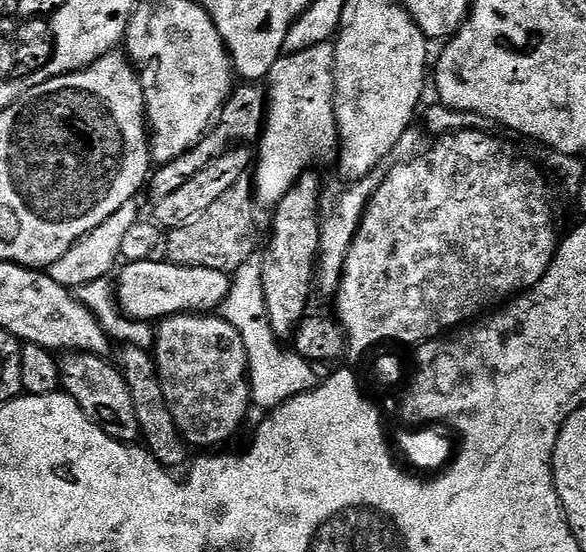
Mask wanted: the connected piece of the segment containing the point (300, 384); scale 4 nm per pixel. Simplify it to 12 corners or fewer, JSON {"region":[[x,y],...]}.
{"region":[[256,259],[219,309],[243,338],[264,410],[307,394],[318,370],[271,330]]}

